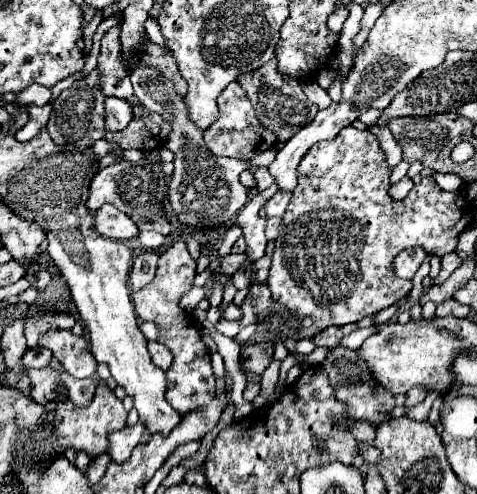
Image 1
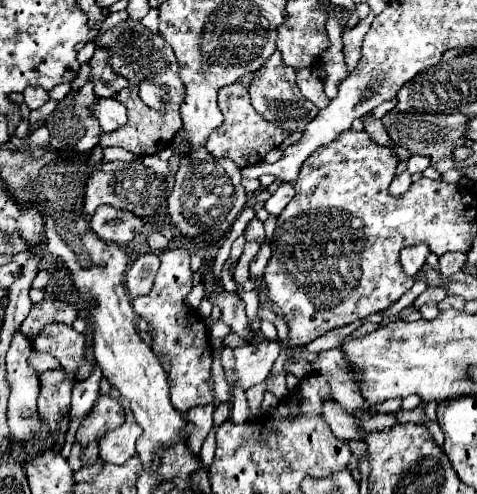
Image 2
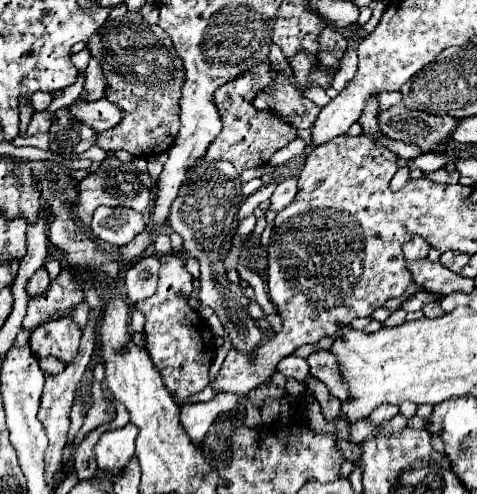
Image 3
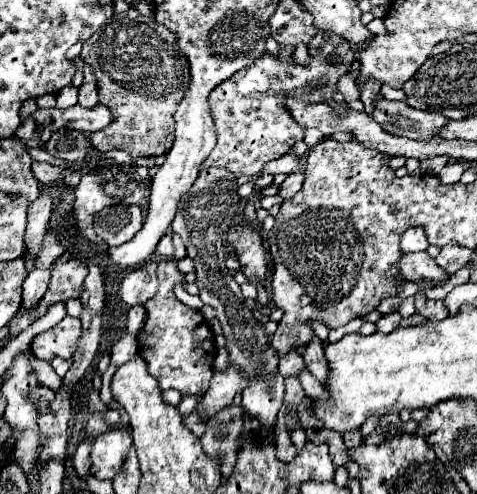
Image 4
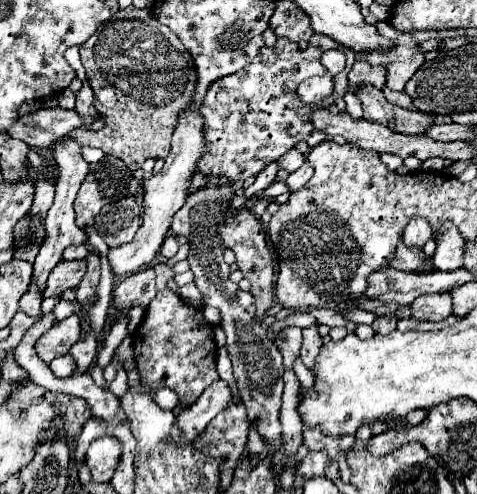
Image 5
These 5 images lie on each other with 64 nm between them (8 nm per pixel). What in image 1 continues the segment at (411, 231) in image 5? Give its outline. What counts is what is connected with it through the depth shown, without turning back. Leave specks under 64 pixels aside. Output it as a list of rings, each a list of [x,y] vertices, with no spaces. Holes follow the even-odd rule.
[[[414,246],[414,248],[406,248],[402,250],[396,260],[394,260],[394,272],[398,278],[406,278],[406,280],[412,280],[412,276],[416,274],[416,270],[420,268],[420,264],[424,262],[426,258],[426,252],[424,248],[420,246]]]

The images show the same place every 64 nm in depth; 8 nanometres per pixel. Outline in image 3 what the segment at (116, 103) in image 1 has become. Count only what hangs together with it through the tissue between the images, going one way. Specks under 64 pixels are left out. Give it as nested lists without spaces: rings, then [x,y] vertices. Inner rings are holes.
[[[106,98],[98,102],[84,102],[84,104],[74,104],[72,112],[76,110],[76,120],[84,120],[86,124],[92,124],[96,132],[104,132],[108,128],[114,128],[120,122],[120,108],[108,102]]]

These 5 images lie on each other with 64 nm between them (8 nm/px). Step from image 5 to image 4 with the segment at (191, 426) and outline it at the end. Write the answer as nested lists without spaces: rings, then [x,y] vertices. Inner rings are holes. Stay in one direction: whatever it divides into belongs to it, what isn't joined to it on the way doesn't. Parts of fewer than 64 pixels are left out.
[[[230,362],[230,368],[226,372],[214,372],[210,388],[206,390],[206,394],[202,396],[202,400],[196,404],[194,412],[202,420],[212,418],[216,412],[220,412],[222,408],[230,406],[232,400],[234,400],[234,396],[238,392],[242,392],[244,386],[246,386],[246,378],[240,376],[240,372],[236,370],[236,366]]]

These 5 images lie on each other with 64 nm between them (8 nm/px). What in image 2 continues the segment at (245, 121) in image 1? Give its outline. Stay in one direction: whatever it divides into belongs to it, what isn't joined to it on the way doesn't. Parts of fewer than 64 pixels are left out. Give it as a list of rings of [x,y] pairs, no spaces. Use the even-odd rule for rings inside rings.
[[[254,72],[248,74],[248,76],[242,76],[240,80],[236,80],[236,84],[230,84],[230,86],[224,86],[220,90],[220,96],[218,96],[218,106],[224,114],[224,122],[220,128],[216,128],[212,132],[212,136],[208,138],[208,152],[214,156],[214,158],[230,158],[234,160],[240,168],[244,166],[250,166],[250,164],[256,164],[260,162],[270,150],[282,146],[282,142],[290,136],[290,132],[282,132],[282,128],[276,128],[276,124],[268,124],[250,104],[250,94],[248,94],[248,86],[250,82],[254,80]]]

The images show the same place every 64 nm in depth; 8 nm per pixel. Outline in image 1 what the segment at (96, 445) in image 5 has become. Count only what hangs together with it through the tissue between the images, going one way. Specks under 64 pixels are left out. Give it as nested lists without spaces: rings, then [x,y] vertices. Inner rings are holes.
[[[140,422],[134,426],[126,426],[120,432],[112,432],[112,436],[108,436],[106,454],[112,458],[112,462],[122,464],[124,460],[128,460],[132,450],[138,446],[142,434],[144,434],[144,424],[140,424]]]

